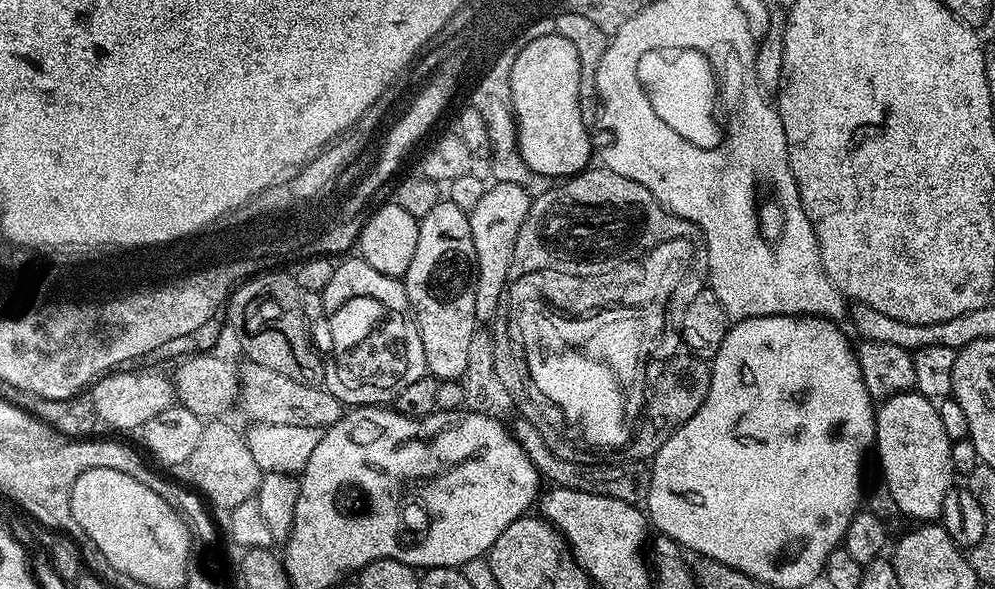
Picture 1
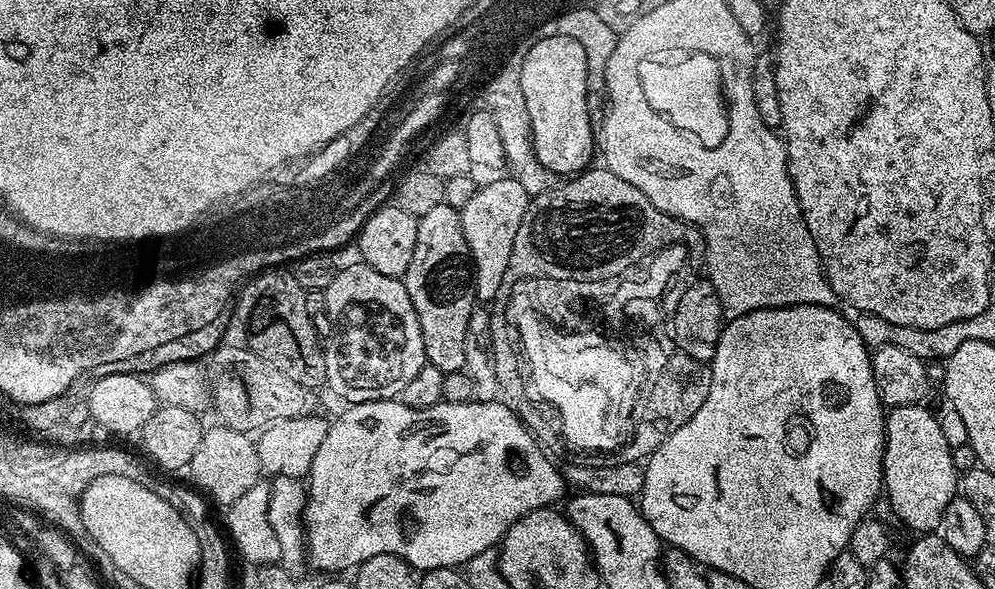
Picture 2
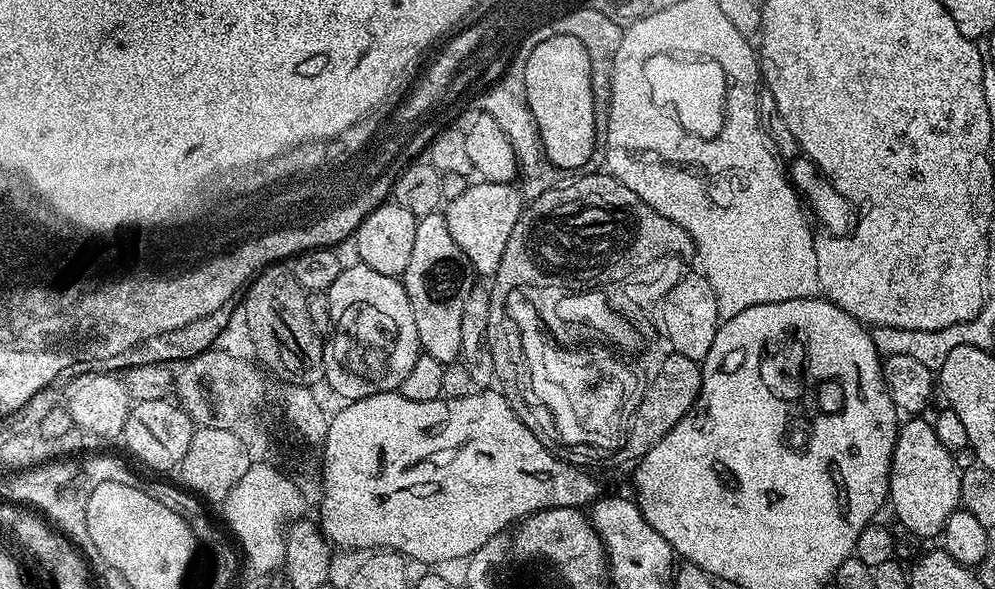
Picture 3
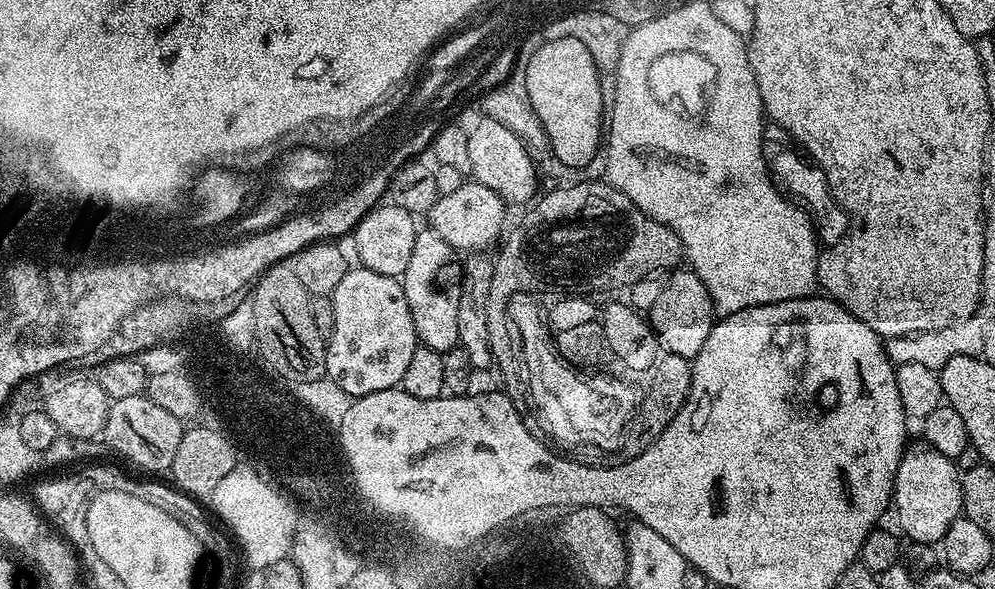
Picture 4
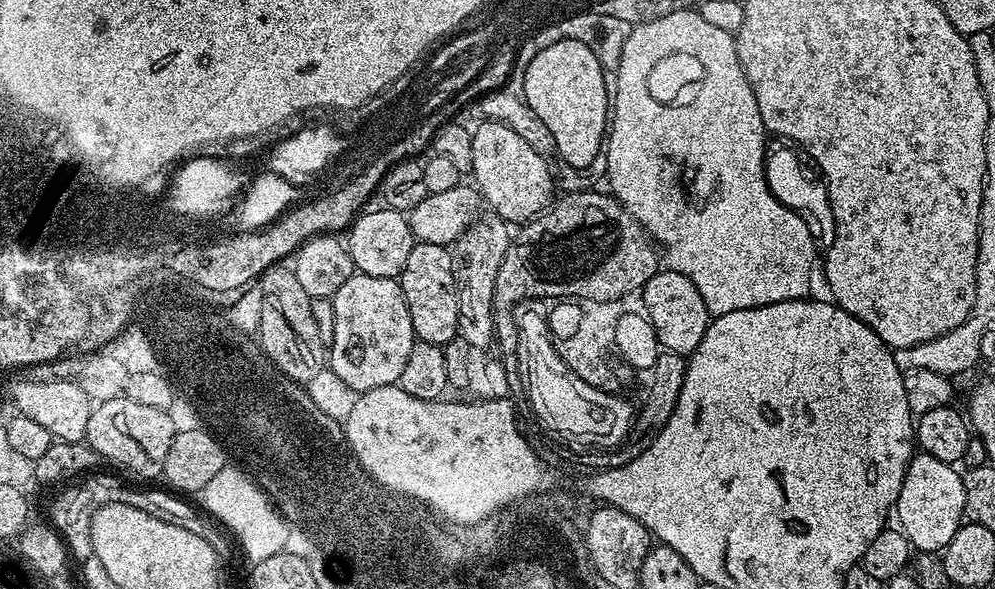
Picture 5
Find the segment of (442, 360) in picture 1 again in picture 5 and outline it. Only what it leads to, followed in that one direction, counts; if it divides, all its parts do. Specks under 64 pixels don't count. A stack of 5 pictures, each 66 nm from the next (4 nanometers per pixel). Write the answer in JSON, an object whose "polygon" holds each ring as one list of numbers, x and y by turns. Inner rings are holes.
{"polygon":[[417,242,399,274,400,289,410,310,417,340,445,346,458,336,458,294,452,269,452,253,445,245]]}

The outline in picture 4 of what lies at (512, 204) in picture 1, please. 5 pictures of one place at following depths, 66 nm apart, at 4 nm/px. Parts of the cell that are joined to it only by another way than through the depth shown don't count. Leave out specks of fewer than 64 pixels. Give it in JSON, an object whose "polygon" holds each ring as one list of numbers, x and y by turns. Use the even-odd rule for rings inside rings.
{"polygon":[[466,182,458,186,454,194,446,194,436,199,426,216,427,219,432,219,432,231,437,232,452,248,464,254,480,254,488,250,484,248,490,247,492,243,495,245,501,239,505,231,504,209,506,203,495,190,477,182]]}

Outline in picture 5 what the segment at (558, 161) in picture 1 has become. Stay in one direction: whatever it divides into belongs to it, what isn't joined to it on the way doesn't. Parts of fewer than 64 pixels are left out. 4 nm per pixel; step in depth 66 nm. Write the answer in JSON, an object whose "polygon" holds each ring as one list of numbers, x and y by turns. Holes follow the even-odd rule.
{"polygon":[[559,40,544,50,536,50,522,81,522,94,540,119,540,127,552,139,556,152,572,168,588,168,596,159,601,159,610,127,610,84,604,75,598,58,594,58,590,46,573,40]]}

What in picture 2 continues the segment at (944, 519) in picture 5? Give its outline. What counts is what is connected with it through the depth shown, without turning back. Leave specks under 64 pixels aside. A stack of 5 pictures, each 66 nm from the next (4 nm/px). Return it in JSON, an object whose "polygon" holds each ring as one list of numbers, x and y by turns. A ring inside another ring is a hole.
{"polygon":[[919,403,893,408,887,413,884,422,883,491,890,506,894,506,895,513,916,534,928,534,939,529,946,506,950,506,952,499,958,495,958,473,952,457,953,448,946,442,942,426,938,426,936,412,924,407,923,403]]}

